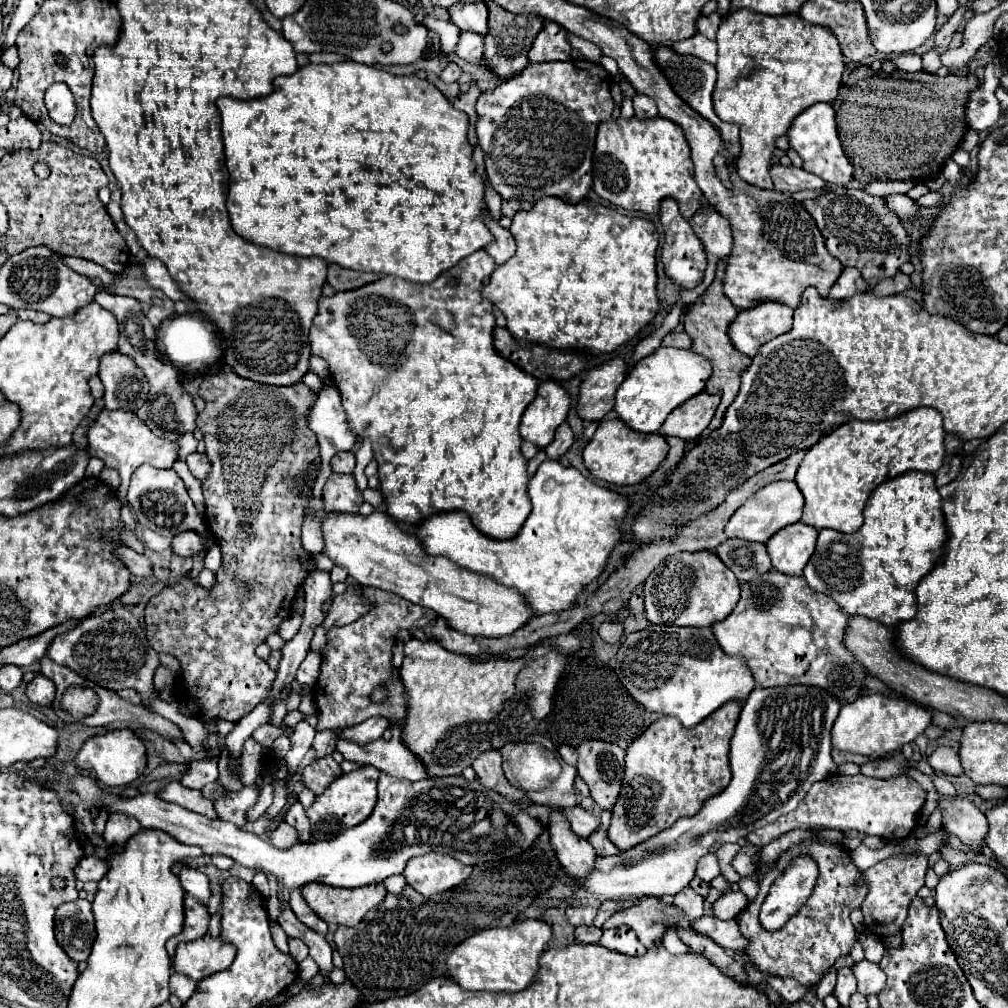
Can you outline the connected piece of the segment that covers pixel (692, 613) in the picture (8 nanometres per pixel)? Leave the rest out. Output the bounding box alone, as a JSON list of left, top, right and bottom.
[645,551,739,627]

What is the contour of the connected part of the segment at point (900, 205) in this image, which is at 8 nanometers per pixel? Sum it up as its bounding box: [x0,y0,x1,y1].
[883,193,919,221]

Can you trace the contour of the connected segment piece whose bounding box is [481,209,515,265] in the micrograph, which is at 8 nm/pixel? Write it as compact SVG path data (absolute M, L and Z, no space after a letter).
M483 209L483 221L487 223L487 227L489 227L489 231L493 233L493 243L489 243L487 247L485 247L485 251L495 259L495 263L497 265L503 265L513 253L515 253L515 239L513 239L513 235L511 235L511 231L509 229L505 229L501 223L499 223L499 219L493 219L493 215L491 215L491 211L489 209Z

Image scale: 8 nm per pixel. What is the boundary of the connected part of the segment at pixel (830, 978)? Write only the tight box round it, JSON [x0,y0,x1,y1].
[815,967,837,1001]

